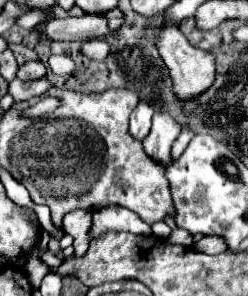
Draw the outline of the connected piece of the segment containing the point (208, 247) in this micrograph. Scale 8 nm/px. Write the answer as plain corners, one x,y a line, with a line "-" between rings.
204,236
202,240
198,240
194,244
194,248
200,252
206,252
206,254
220,254
220,252
228,250
228,244
224,244
224,242
226,240
220,236

